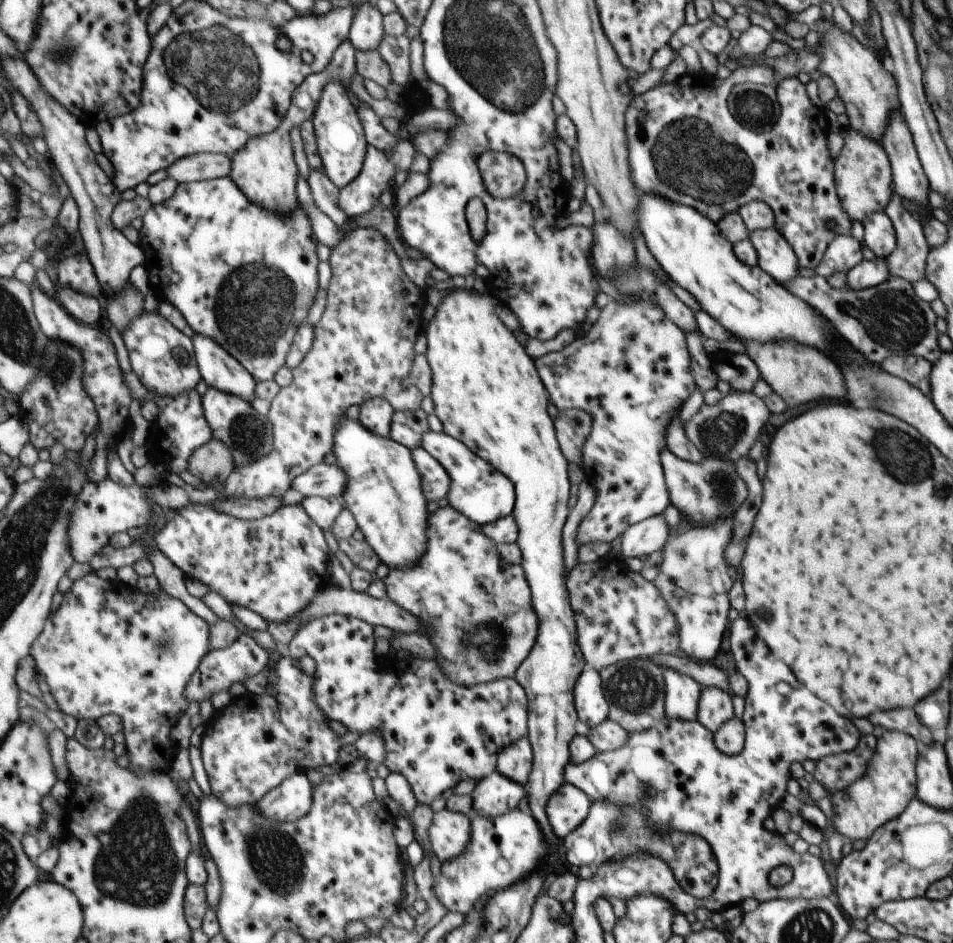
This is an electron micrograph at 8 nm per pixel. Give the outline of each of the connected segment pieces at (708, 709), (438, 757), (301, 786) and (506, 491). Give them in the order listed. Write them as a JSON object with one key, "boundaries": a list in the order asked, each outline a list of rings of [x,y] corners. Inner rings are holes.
{"boundaries":[[[[707,687],[703,690],[697,721],[716,734],[728,720],[735,717],[732,698],[728,692],[718,687]]],[[[332,614],[320,619],[314,619],[299,630],[296,638],[289,646],[291,656],[297,659],[304,658],[304,656],[311,656],[317,663],[317,671],[315,673],[316,684],[314,688],[317,691],[317,703],[320,708],[324,710],[326,716],[329,716],[331,721],[337,721],[342,727],[348,727],[352,732],[357,732],[359,735],[366,734],[366,732],[380,732],[384,748],[386,749],[385,764],[391,772],[402,774],[410,784],[412,792],[415,795],[417,804],[422,806],[430,806],[438,796],[442,795],[446,790],[452,789],[462,780],[473,779],[477,783],[479,780],[485,779],[486,776],[493,775],[497,771],[497,764],[499,755],[510,744],[517,743],[518,740],[526,739],[529,735],[529,696],[518,684],[515,677],[496,679],[486,683],[478,684],[454,684],[449,678],[449,674],[445,672],[444,663],[436,658],[424,660],[424,658],[414,658],[414,656],[398,657],[392,654],[388,655],[388,666],[378,666],[376,658],[374,658],[374,640],[372,640],[372,624],[358,617],[350,616],[348,614]]],[[[300,772],[294,774],[290,778],[284,781],[282,786],[271,790],[263,799],[260,804],[256,805],[256,808],[270,820],[276,820],[276,822],[298,822],[305,816],[310,814],[313,810],[315,802],[315,791],[316,788],[310,780],[306,772]]],[[[430,429],[421,437],[421,448],[426,450],[450,476],[451,484],[447,498],[451,508],[464,514],[482,528],[512,515],[516,503],[512,482],[488,462],[473,454],[462,442]]]]}

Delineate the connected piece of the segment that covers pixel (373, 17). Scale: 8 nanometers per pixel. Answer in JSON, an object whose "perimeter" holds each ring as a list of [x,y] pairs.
{"perimeter":[[[359,3],[356,6],[350,40],[356,51],[372,52],[380,45],[382,36],[385,34],[383,15],[371,3]]]}

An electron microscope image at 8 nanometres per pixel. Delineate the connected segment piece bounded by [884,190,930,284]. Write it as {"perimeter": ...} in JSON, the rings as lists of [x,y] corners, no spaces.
{"perimeter":[[[894,190],[885,213],[896,228],[897,247],[884,262],[891,276],[901,277],[911,284],[925,279],[925,267],[930,247],[927,246],[921,222],[904,209],[902,198]]]}

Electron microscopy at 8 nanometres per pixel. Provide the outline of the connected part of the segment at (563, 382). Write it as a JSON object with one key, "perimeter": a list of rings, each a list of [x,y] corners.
{"perimeter":[[[610,300],[610,304],[601,310],[600,318],[596,320],[596,323],[593,324],[592,328],[590,328],[590,332],[588,332],[586,336],[578,336],[571,344],[562,348],[562,350],[541,357],[537,360],[537,368],[538,372],[542,372],[542,380],[544,380],[543,383],[550,392],[550,400],[554,402],[558,410],[581,409],[583,412],[586,412],[592,420],[591,434],[584,442],[581,451],[583,458],[581,459],[580,467],[584,471],[584,475],[592,480],[592,484],[596,487],[597,496],[592,510],[590,510],[590,513],[583,518],[578,526],[576,543],[579,547],[590,542],[610,543],[626,532],[626,530],[635,523],[640,523],[651,517],[662,515],[662,512],[671,504],[659,458],[660,452],[666,449],[665,433],[667,432],[670,420],[678,415],[683,403],[697,388],[694,378],[692,377],[691,359],[684,330],[673,320],[666,317],[665,314],[661,312],[661,309],[657,308],[657,305],[652,305],[649,301],[620,304],[618,302],[613,303],[613,301]]]}

